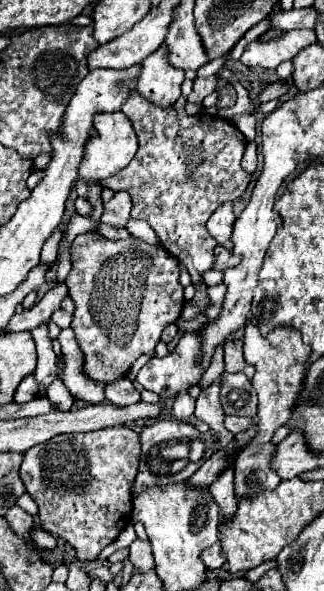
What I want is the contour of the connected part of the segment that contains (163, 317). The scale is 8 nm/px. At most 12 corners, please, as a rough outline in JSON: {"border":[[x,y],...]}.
{"border":[[141,238],[71,244],[89,378],[127,376],[183,310],[179,264]]}

